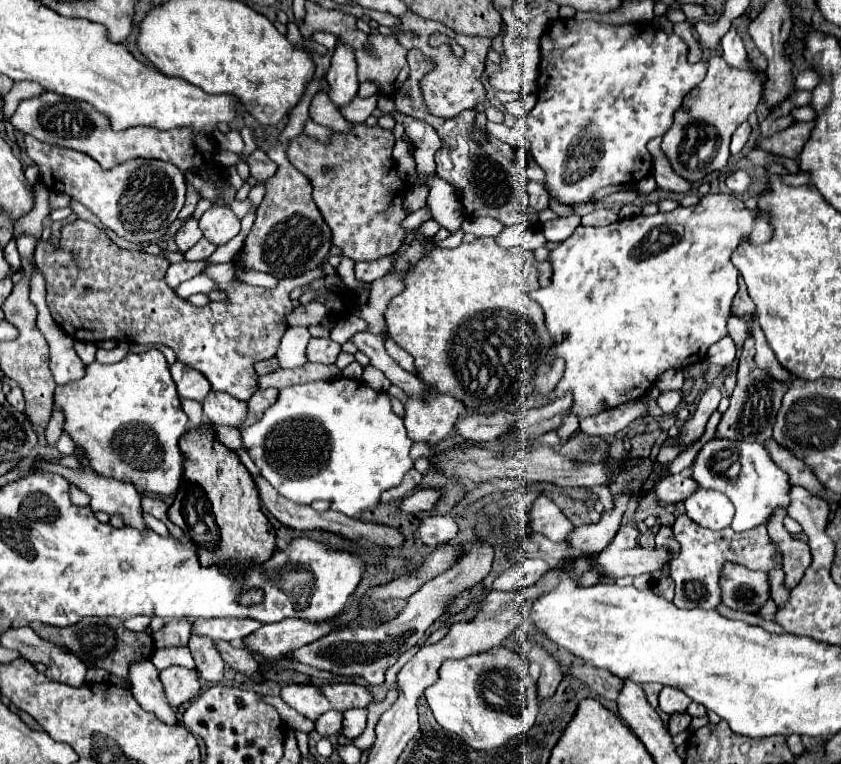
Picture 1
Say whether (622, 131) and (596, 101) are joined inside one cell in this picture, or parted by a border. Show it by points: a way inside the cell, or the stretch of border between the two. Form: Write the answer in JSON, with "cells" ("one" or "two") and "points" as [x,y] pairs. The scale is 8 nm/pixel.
{"cells":"one","points":[[602,121],[604,110]]}

